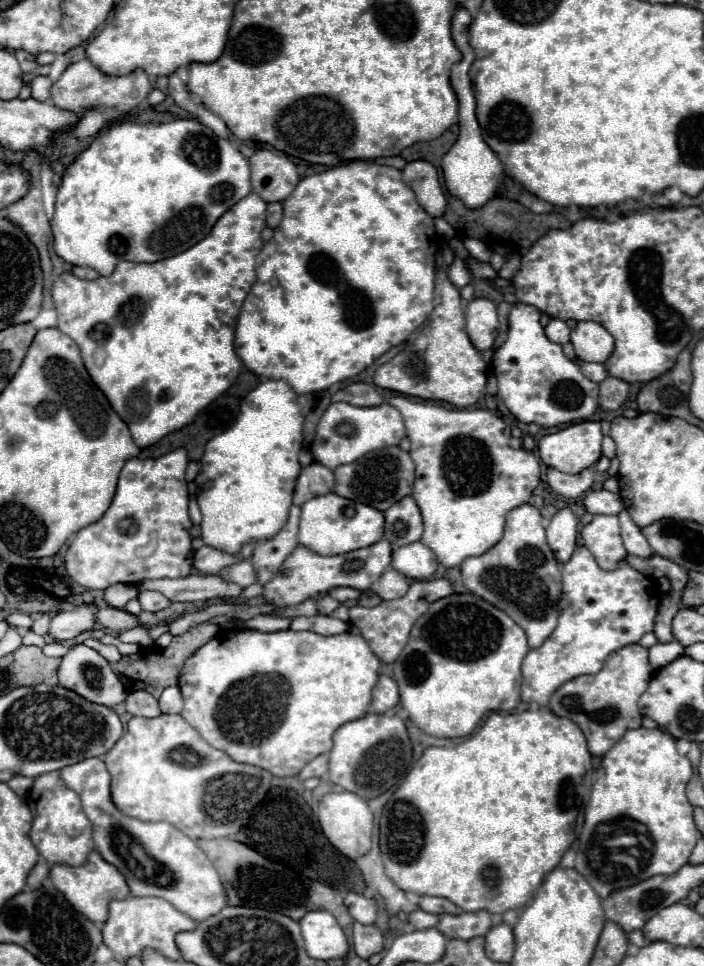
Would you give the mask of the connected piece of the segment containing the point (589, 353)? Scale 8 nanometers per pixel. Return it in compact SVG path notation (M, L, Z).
M577 322L571 330L571 344L577 358L585 362L605 362L613 352L613 336L597 322Z

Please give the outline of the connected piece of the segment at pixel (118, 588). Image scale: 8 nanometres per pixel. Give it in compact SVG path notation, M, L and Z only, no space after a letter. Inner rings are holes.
M113 584L111 588L105 590L105 600L115 606L115 608L123 608L129 600L137 598L137 588L129 586L129 584Z

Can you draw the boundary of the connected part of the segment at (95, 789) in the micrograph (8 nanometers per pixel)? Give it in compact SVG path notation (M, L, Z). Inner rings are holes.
M101 758L71 764L61 770L61 778L81 796L83 810L93 824L95 850L103 856L103 860L119 868L127 880L131 896L163 898L195 922L217 914L227 904L221 878L195 840L179 832L173 824L127 818L117 810L111 800L111 776Z

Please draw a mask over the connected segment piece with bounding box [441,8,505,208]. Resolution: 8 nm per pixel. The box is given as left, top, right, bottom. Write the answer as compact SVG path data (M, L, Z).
M457 8L455 16L453 16L451 32L453 32L453 40L455 40L457 48L461 50L463 58L459 60L459 64L455 64L451 68L449 76L451 76L451 86L459 100L459 136L457 136L457 142L451 146L451 150L443 156L441 168L443 168L443 178L445 178L445 186L447 186L449 194L457 196L467 208L481 208L503 188L505 170L503 170L503 164L499 162L499 158L495 156L495 152L483 142L481 128L475 118L475 96L473 96L473 86L471 86L469 74L467 74L475 60L473 48L469 46L469 40L467 40L469 24L471 24L471 14L465 8Z

